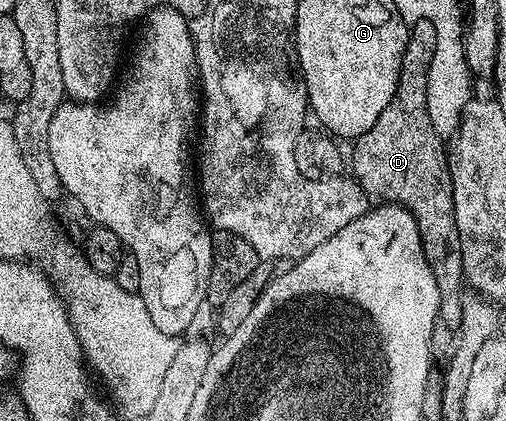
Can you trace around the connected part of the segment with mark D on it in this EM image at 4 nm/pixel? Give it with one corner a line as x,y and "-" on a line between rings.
414,21
409,30
407,47
403,51
403,59
399,67
399,79
395,87
395,95
391,95
391,103
383,107
383,115
375,119
375,127
363,136
356,138
353,149
353,170
355,178
366,195
372,195
385,203
402,205
415,219
415,227
419,227
419,239
423,243
423,255
431,267
431,275
435,275
435,283
439,287
440,324
446,325
449,331
455,331
463,319
463,303
461,298
466,288
463,275
463,261
459,251
459,231
455,227
455,203
453,188
449,174
447,149
442,138
437,136
431,123
431,115
427,115
427,75
431,71
431,59
435,59
435,27
429,21

